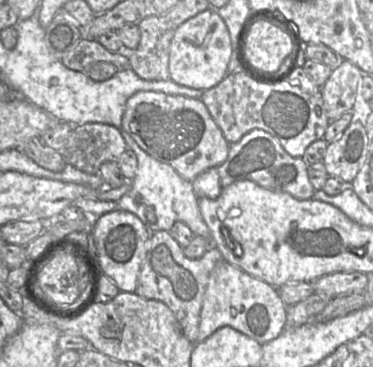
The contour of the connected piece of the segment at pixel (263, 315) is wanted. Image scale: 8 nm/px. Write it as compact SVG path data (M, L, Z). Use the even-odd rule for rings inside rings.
M223 260L209 276L202 301L197 342L206 340L223 326L230 326L260 343L266 343L278 337L286 327L287 308L277 288Z

